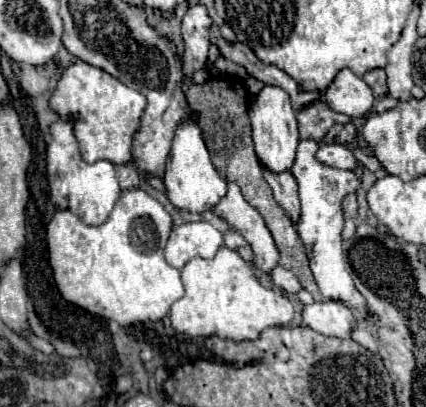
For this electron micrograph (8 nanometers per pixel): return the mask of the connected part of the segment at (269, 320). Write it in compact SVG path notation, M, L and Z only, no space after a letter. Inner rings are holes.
M221 247L213 259L203 259L195 257L181 269L181 279L185 285L185 295L171 307L171 327L179 333L185 333L189 337L211 337L217 335L221 339L231 339L231 341L255 341L259 339L261 331L267 327L279 327L279 325L289 325L293 319L293 305L283 297L281 291L267 289L259 283L259 279L253 275L253 269L247 261L241 259L241 255L229 247Z

